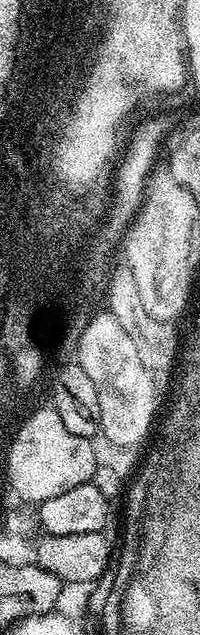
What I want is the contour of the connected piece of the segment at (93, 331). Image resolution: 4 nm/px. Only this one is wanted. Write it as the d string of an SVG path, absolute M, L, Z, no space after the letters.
M96 312L82 332L80 343L74 355L75 361L90 376L94 389L98 391L98 412L100 413L100 434L112 446L121 446L124 450L132 450L140 446L148 438L148 433L153 433L152 421L157 421L156 414L156 386L153 375L142 366L129 336L118 324L118 320L109 312Z

